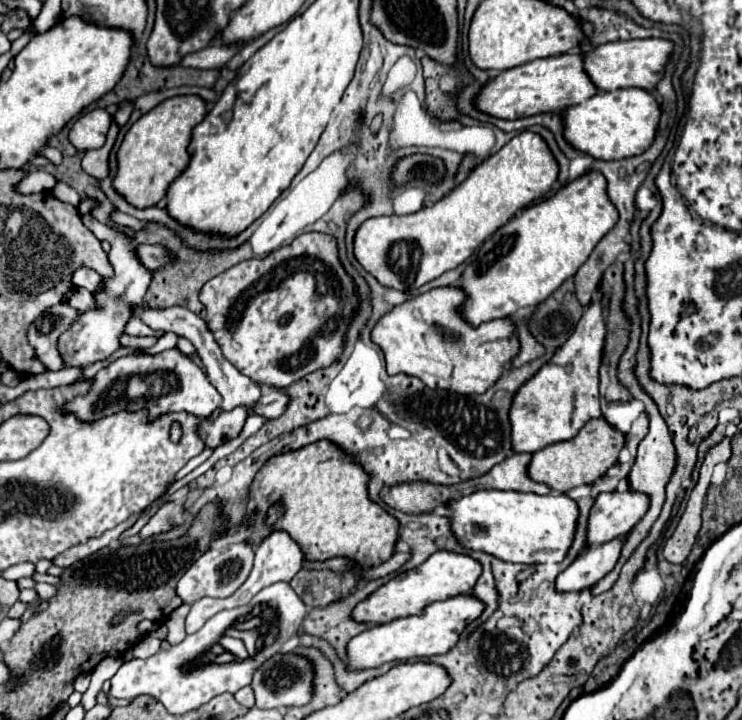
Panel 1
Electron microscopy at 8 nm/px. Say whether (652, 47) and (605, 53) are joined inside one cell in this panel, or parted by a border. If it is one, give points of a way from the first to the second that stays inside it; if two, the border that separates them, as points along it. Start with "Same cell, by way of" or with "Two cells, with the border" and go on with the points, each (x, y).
Same cell, by way of (606, 52)

